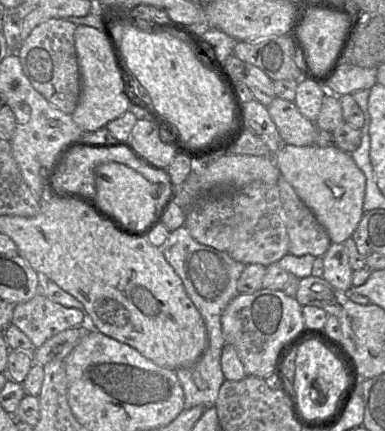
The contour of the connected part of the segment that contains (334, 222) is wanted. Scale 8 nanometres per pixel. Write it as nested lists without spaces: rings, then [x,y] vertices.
[[[283,145],[274,155],[274,161],[280,175],[293,187],[302,202],[312,211],[318,223],[326,230],[332,243],[344,243],[357,229],[363,215],[366,190],[366,177],[359,169],[351,154],[335,145],[328,147]]]

